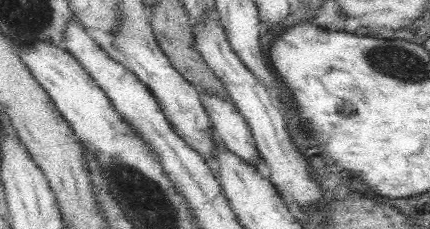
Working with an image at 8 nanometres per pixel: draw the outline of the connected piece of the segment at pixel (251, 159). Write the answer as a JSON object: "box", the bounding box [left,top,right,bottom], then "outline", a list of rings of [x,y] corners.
{"box":[200,92,259,168],"outline":[[[200,92],[200,99],[208,115],[210,133],[215,144],[232,153],[243,164],[255,168],[259,154],[243,116],[228,99],[216,98],[208,92]]]}

